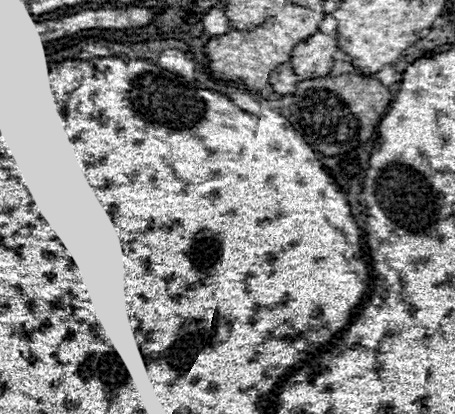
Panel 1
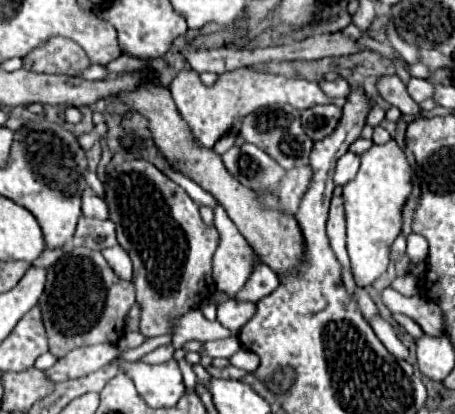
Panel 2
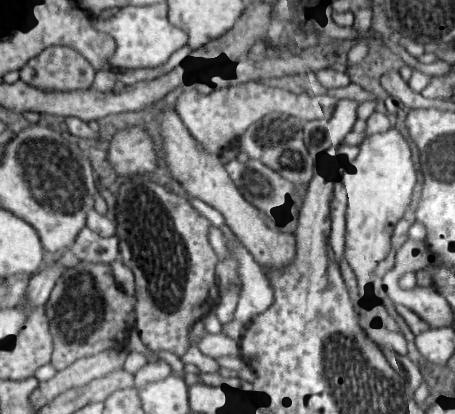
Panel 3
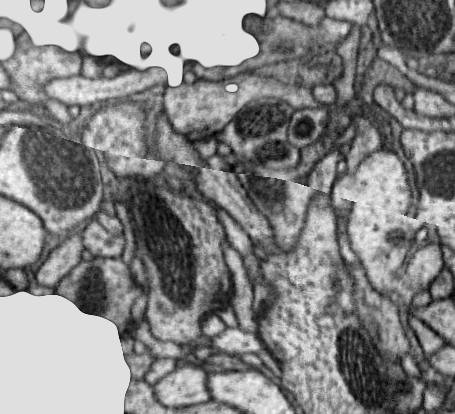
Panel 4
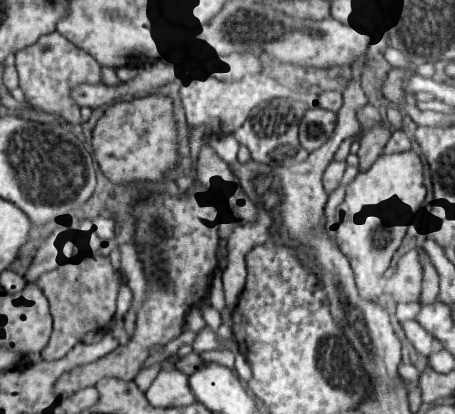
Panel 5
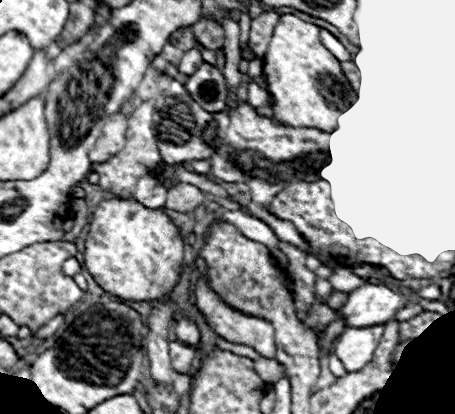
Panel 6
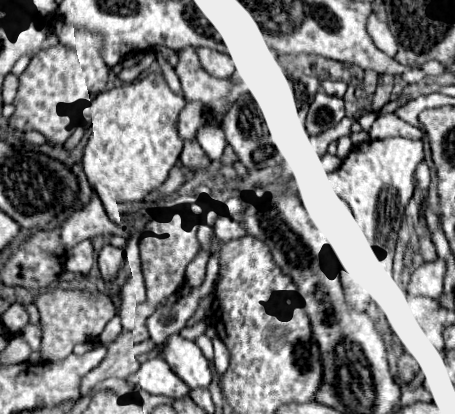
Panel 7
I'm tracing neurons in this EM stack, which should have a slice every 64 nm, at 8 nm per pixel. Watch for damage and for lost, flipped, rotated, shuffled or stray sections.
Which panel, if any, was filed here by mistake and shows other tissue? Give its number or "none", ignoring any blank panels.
1

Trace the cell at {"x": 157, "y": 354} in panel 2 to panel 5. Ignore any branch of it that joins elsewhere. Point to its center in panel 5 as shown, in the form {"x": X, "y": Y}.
{"x": 145, "y": 378}

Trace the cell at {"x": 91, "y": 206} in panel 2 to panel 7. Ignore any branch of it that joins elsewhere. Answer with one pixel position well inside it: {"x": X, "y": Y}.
{"x": 112, "y": 259}

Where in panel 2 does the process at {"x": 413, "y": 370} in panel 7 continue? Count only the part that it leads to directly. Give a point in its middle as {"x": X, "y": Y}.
{"x": 387, "y": 334}

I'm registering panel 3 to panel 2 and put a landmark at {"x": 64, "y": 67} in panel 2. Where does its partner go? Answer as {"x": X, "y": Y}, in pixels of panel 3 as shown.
{"x": 66, "y": 79}

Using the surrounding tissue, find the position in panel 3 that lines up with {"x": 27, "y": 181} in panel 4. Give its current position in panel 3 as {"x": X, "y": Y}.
{"x": 17, "y": 191}

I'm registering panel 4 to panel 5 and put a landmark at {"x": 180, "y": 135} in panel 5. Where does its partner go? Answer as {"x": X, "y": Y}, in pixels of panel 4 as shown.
{"x": 160, "y": 137}

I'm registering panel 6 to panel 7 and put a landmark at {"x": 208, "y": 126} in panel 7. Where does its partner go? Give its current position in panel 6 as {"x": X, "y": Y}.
{"x": 159, "y": 171}

